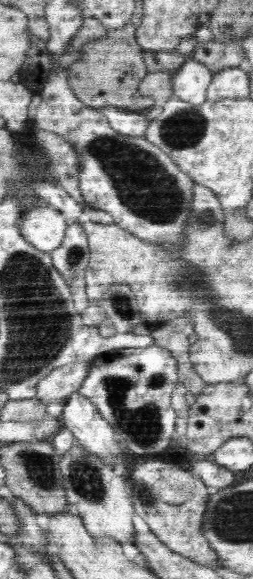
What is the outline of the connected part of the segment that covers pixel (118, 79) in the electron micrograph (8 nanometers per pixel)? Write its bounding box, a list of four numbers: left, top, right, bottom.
[68,22,159,112]

